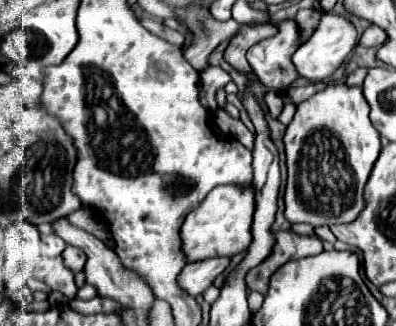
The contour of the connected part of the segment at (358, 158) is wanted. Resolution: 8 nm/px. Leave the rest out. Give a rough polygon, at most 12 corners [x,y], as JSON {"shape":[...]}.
{"shape":[[360,87],[286,127],[290,223],[352,223],[380,155]]}

